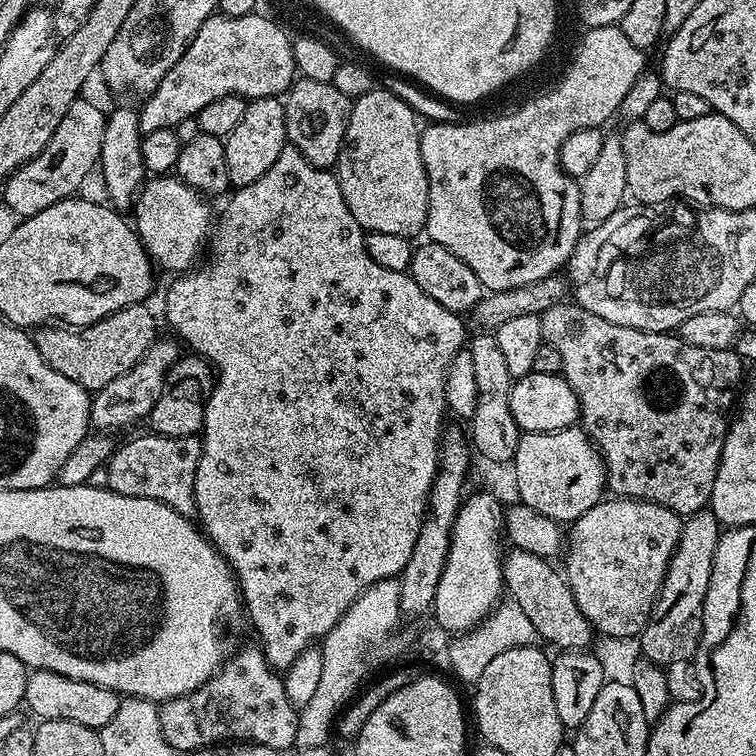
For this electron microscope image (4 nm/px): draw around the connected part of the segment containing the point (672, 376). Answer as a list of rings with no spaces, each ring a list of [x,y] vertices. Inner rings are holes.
[[[561,302],[550,306],[546,311],[541,312],[539,317],[542,322],[544,343],[554,346],[554,350],[558,350],[558,354],[562,358],[564,381],[574,390],[574,394],[580,403],[579,423],[587,432],[588,437],[592,439],[592,443],[596,445],[596,449],[600,451],[600,457],[604,460],[607,491],[616,498],[649,500],[658,506],[666,506],[666,510],[674,510],[681,518],[687,518],[693,516],[696,512],[705,511],[712,503],[714,478],[718,474],[718,466],[722,458],[722,446],[726,442],[726,434],[728,433],[730,423],[728,407],[731,404],[733,407],[738,396],[738,389],[742,384],[742,377],[746,372],[745,365],[735,351],[732,348],[702,350],[702,346],[690,346],[676,334],[643,332],[642,330],[634,330],[630,326],[618,326],[614,322],[606,322],[606,318],[598,318],[598,314],[590,314],[590,310],[586,310],[582,305],[575,302]]]

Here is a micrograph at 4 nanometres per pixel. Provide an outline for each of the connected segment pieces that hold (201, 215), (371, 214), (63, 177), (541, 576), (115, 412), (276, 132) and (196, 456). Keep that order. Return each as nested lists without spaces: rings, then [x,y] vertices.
[[[172,174],[153,175],[141,188],[134,201],[134,227],[144,249],[159,267],[161,264],[171,274],[183,274],[197,263],[214,224],[214,212],[212,216],[207,203],[211,204],[185,180]]]
[[[374,86],[352,101],[346,138],[334,171],[342,186],[342,198],[365,233],[416,238],[424,232],[428,179],[420,153],[421,131],[416,111],[388,88]]]
[[[87,98],[75,100],[70,110],[66,110],[62,122],[58,122],[54,134],[50,134],[50,142],[46,142],[46,146],[33,160],[16,169],[2,185],[2,204],[23,218],[46,210],[46,206],[54,206],[54,202],[75,197],[84,179],[91,172],[93,175],[100,163],[102,134],[106,134],[107,121],[105,109],[100,109],[94,101]]]
[[[512,548],[503,557],[504,586],[507,595],[522,611],[526,618],[530,618],[537,637],[545,645],[553,644],[556,650],[584,650],[589,647],[594,629],[587,618],[578,610],[578,604],[574,602],[574,596],[564,579],[561,569],[556,568],[551,559],[530,554],[521,548]]]
[[[175,339],[153,340],[146,354],[142,354],[142,358],[133,368],[126,370],[126,374],[118,374],[114,382],[106,382],[106,386],[99,388],[91,397],[91,427],[96,430],[112,430],[108,428],[128,428],[138,420],[143,421],[150,414],[154,402],[165,395],[168,371],[181,355],[181,345]]]
[[[263,96],[257,100],[248,100],[246,114],[242,114],[238,126],[234,126],[234,130],[230,130],[224,140],[229,185],[238,189],[250,186],[250,182],[258,182],[258,178],[262,178],[262,174],[266,174],[266,170],[278,162],[278,154],[282,154],[287,139],[283,99]]]
[[[155,434],[136,436],[113,451],[106,465],[108,483],[106,487],[111,492],[123,496],[150,498],[170,506],[178,514],[189,518],[197,515],[196,471],[200,461],[200,436],[190,438],[166,438]]]

